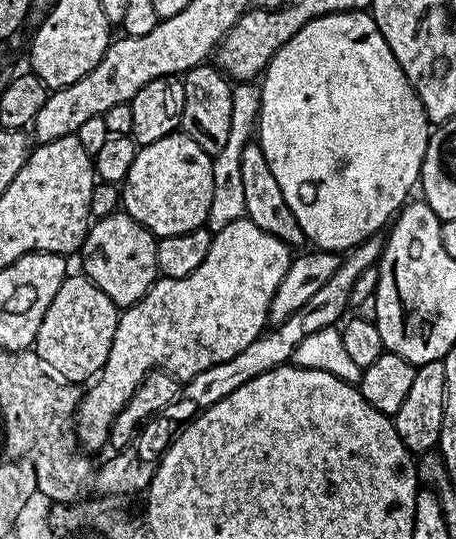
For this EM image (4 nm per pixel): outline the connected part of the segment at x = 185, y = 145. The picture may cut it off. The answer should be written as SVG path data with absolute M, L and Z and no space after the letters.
M183 132L167 134L154 144L146 144L137 149L134 164L122 183L122 210L138 224L145 226L157 239L178 236L182 232L201 229L208 221L210 200L214 196L213 155L207 154L190 136Z

